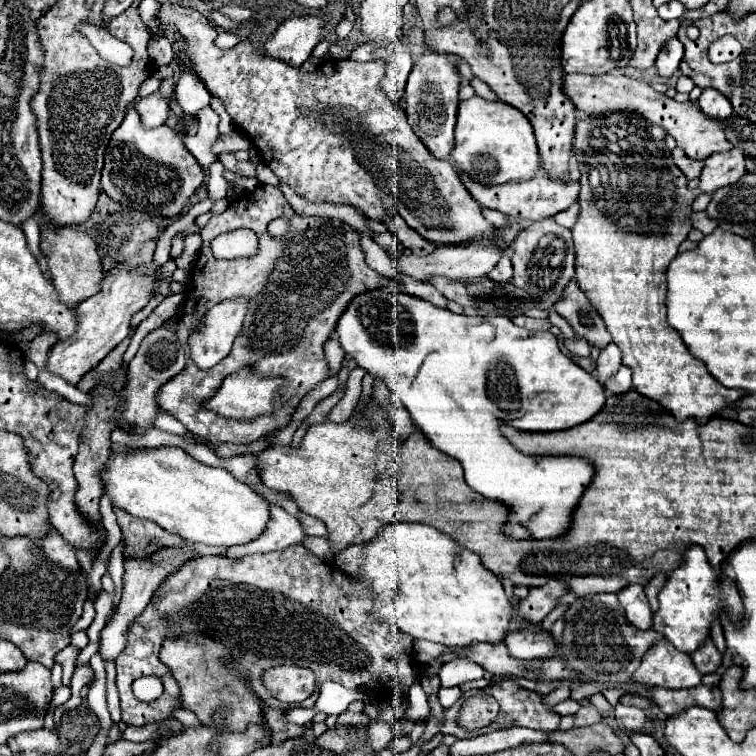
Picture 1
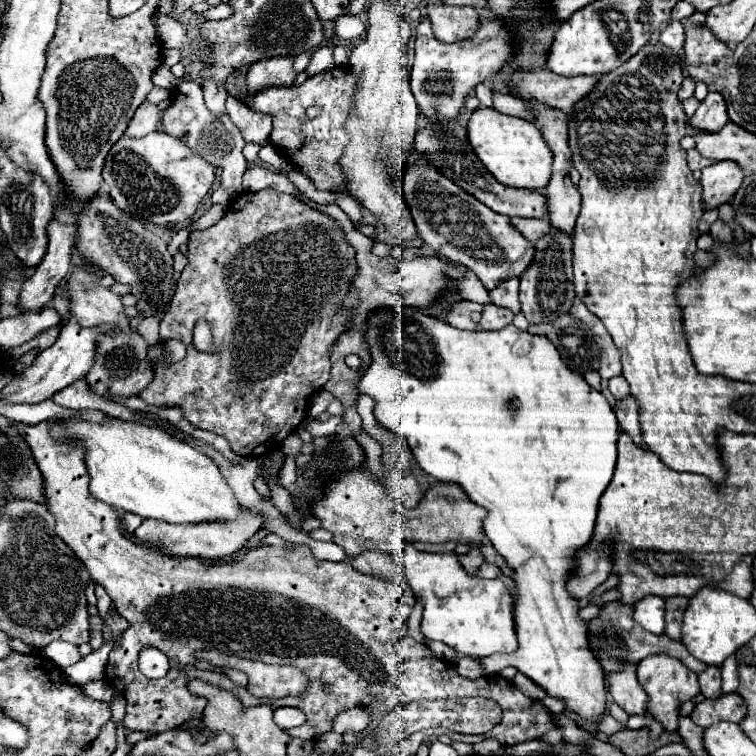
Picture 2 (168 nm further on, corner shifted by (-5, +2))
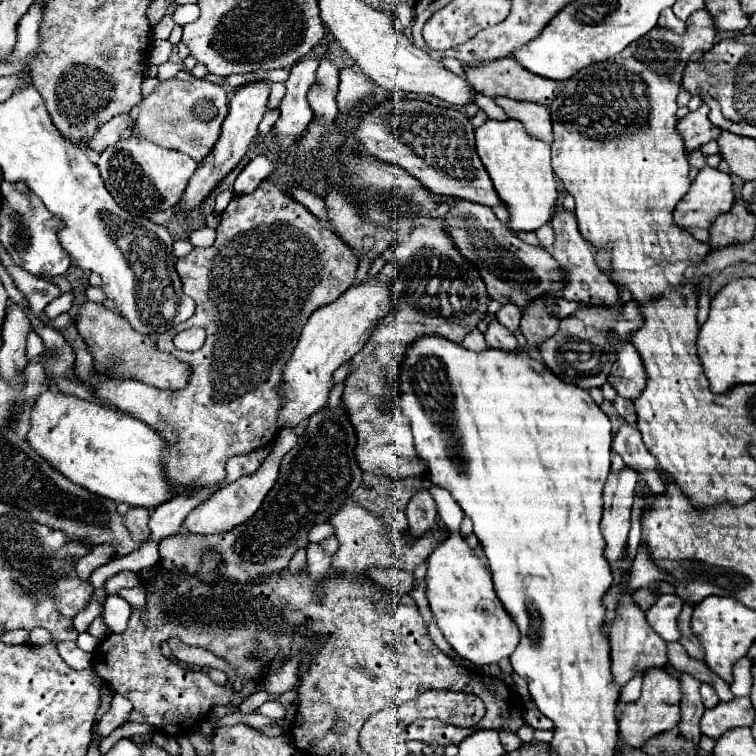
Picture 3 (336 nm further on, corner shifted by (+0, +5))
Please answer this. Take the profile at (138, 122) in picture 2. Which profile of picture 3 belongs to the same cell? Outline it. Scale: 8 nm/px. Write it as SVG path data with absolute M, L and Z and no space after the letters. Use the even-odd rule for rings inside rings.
M119 114L115 118L111 118L105 126L101 126L95 132L93 140L89 142L89 148L97 150L97 152L103 152L107 146L113 146L127 128L133 128L133 122L131 122L129 114Z

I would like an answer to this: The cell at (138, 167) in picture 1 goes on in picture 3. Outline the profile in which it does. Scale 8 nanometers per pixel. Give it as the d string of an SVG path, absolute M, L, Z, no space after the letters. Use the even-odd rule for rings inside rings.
M137 136L119 140L115 146L105 148L101 152L97 166L115 202L123 210L129 210L129 214L143 218L175 208L183 198L189 178L197 170L197 162L193 162L187 154L181 154L177 150L165 150L149 142L147 138L137 138Z

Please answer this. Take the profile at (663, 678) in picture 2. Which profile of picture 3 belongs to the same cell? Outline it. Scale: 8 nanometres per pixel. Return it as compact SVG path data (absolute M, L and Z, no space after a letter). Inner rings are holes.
M649 668L643 672L643 690L641 690L641 698L633 704L629 704L621 718L619 718L619 732L623 736L623 740L633 746L633 748L641 748L645 740L649 740L651 736L671 730L677 726L679 722L679 702L681 702L683 690L681 690L681 680L673 670L667 668Z

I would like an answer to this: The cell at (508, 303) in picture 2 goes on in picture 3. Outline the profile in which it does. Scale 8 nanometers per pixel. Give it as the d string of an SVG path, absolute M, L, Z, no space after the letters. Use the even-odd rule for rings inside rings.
M513 302L503 304L495 316L497 316L497 320L499 320L503 326L507 326L511 332L519 330L521 314L519 314L519 308L517 308L517 306L513 306Z

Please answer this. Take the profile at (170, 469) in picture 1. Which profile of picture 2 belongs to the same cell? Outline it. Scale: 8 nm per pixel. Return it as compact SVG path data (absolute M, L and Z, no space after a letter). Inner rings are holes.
M70 417L54 421L50 435L56 441L68 437L84 445L90 493L116 509L166 523L228 521L238 517L238 501L214 461L160 427L122 419L90 423L80 417Z

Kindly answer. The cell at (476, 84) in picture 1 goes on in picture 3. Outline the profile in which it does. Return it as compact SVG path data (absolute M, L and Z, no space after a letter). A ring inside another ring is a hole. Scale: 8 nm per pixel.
M497 96L495 102L497 102L497 106L501 106L505 110L505 114L509 118L515 118L515 120L523 122L531 136L535 136L539 140L545 140L545 142L553 140L549 108L533 104L533 102L509 100L509 98L503 98L503 96Z

